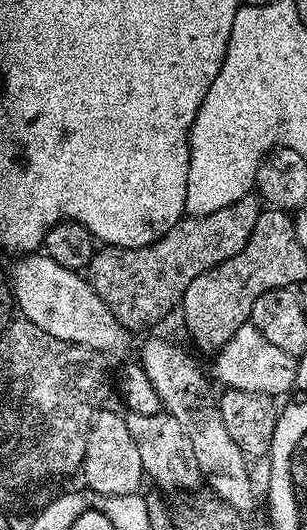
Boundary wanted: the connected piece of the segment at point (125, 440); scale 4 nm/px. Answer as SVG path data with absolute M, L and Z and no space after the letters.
M110 411L99 412L90 424L80 476L86 479L85 487L99 497L133 496L144 481L140 450L136 450L136 442L132 442L132 434L128 434L126 416Z

